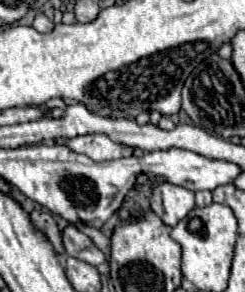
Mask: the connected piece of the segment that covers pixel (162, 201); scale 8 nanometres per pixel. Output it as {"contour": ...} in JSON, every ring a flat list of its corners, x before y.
{"contour":[[159,182,153,188,151,194,151,210,167,224,175,226,179,220,183,220,195,206,193,192,187,188,181,188,177,184]]}

